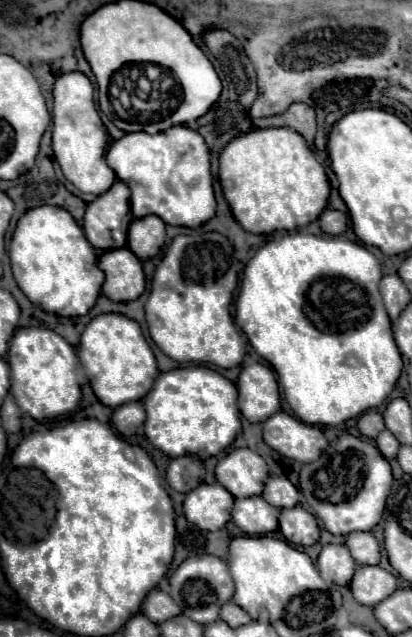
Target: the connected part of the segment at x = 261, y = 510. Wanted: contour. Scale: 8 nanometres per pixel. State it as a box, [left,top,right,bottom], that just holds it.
[233,497,277,537]

